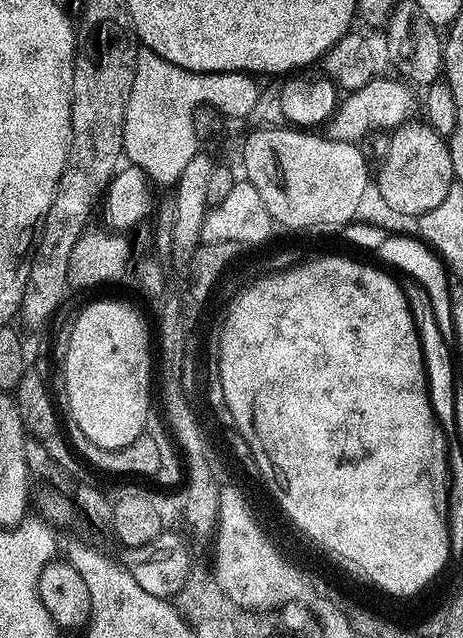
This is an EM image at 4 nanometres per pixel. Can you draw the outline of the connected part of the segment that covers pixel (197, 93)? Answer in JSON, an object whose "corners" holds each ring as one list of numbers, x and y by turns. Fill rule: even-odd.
{"corners":[[140,49,137,53,137,65,133,73,133,89,125,109,123,126,123,153,128,164,141,168,152,184,169,183,175,185,197,151,197,138,193,127,193,113,199,105,213,106,228,120,246,120,253,113,253,107,259,99,261,83,254,75,242,71,186,71,161,57,157,53]]}

